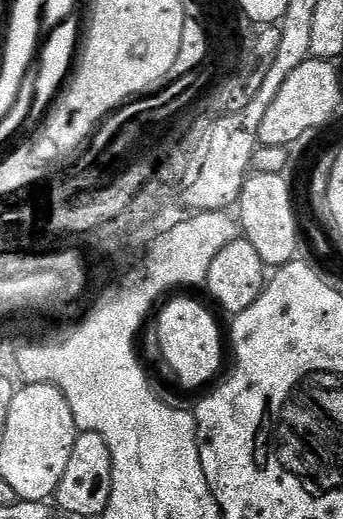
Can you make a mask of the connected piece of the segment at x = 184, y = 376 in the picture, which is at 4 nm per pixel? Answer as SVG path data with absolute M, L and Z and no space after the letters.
M174 299L170 304L167 305L166 308L163 309L162 312L159 310L157 312L158 315L158 347L162 350L162 359L164 362L170 366L170 371L175 375L176 378L179 379L180 382L183 383L186 387L202 387L206 382L209 381L210 378L213 377L214 374L217 373L218 370L222 367L222 339L224 343L224 331L218 328L218 323L214 320L214 315L209 311L208 308L205 307L202 303L197 303L194 299Z

